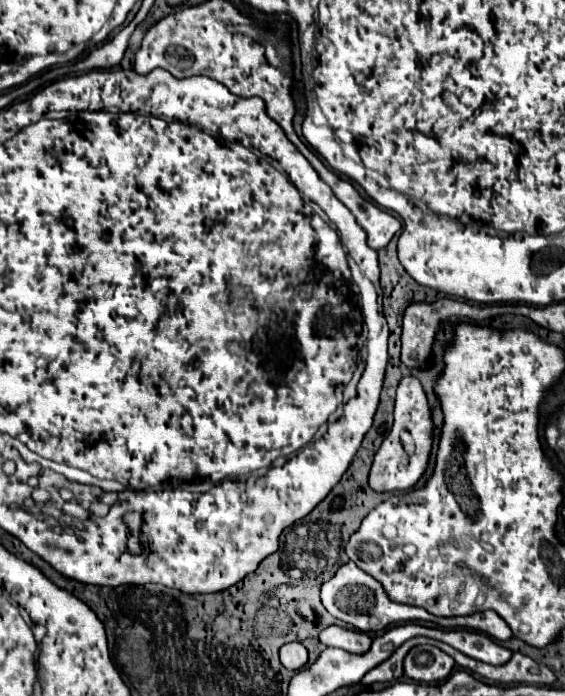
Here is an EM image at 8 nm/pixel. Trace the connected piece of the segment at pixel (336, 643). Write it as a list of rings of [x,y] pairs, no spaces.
[[[328,626],[320,632],[320,642],[326,646],[342,648],[346,652],[354,654],[364,654],[372,646],[372,638],[366,632],[354,630],[354,628],[344,628],[344,626]]]

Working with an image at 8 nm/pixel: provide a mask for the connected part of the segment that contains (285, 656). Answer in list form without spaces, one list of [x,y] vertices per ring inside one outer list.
[[[288,642],[280,648],[280,662],[288,670],[300,670],[308,662],[308,650],[300,642]]]

